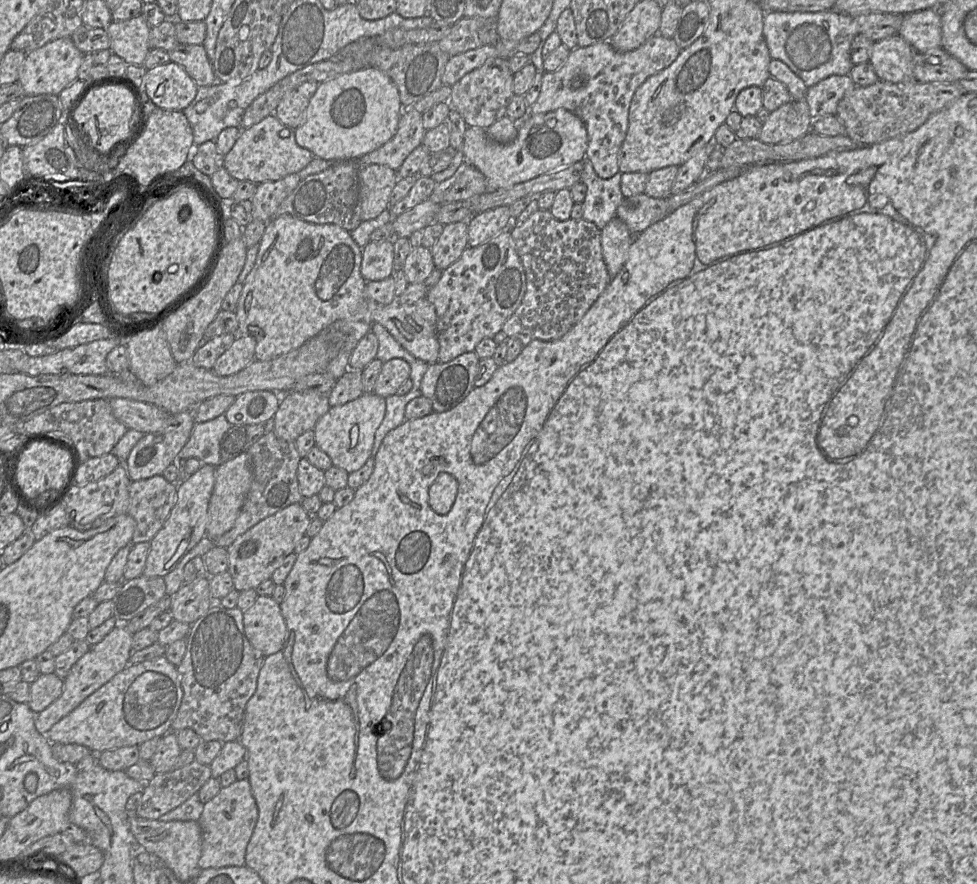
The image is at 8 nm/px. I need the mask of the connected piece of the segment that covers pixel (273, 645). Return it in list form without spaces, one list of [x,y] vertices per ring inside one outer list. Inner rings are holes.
[[[258,595],[254,604],[243,611],[243,625],[245,634],[252,647],[263,657],[279,652],[286,642],[286,621],[280,605],[271,596]]]

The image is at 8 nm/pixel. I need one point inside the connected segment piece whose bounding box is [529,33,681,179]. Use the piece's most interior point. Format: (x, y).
(596, 83)

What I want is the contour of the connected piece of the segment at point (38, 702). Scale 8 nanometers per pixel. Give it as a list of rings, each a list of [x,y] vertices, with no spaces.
[[[54,672],[40,674],[30,684],[30,697],[28,701],[30,709],[39,714],[61,696],[63,689],[64,679],[60,678]]]

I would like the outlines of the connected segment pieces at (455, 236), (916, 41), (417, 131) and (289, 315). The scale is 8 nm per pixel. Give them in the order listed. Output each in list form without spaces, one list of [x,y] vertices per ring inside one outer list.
[[[467,222],[449,223],[430,249],[435,268],[443,271],[456,262],[468,247]]]
[[[935,9],[903,15],[897,35],[922,53],[926,50],[943,49],[941,17]]]
[[[403,107],[396,134],[377,150],[361,156],[358,162],[360,165],[381,164],[397,171],[407,156],[422,144],[425,132],[421,113],[413,107]]]
[[[283,215],[283,216],[279,216],[279,217],[274,217],[270,222],[267,223],[267,227],[265,229],[265,232],[262,236],[262,239],[259,243],[259,251],[256,257],[256,261],[254,264],[254,267],[252,268],[252,270],[250,271],[250,273],[248,274],[245,282],[243,283],[243,290],[240,296],[240,299],[238,301],[238,305],[237,308],[235,310],[236,315],[237,315],[237,320],[238,320],[238,336],[236,337],[245,337],[245,336],[251,336],[255,339],[256,341],[256,346],[255,346],[255,360],[258,361],[270,361],[280,355],[283,355],[285,353],[288,353],[294,349],[297,349],[299,347],[301,347],[306,341],[308,341],[309,339],[311,339],[312,337],[316,336],[317,334],[319,334],[323,329],[325,329],[326,327],[328,327],[329,325],[331,325],[332,323],[334,323],[335,321],[364,321],[364,322],[368,322],[368,323],[379,323],[382,326],[384,326],[387,331],[393,336],[393,338],[404,348],[406,349],[410,354],[412,354],[415,358],[418,358],[426,363],[433,364],[433,363],[437,363],[437,359],[438,359],[438,353],[439,353],[439,342],[437,340],[437,336],[436,336],[436,323],[437,323],[437,316],[436,316],[436,310],[434,305],[425,298],[417,301],[416,303],[414,303],[413,305],[400,305],[397,304],[397,299],[396,299],[396,303],[393,303],[391,305],[382,305],[379,304],[377,302],[375,302],[374,300],[370,299],[367,296],[366,293],[366,280],[362,277],[361,275],[361,271],[360,271],[360,267],[361,267],[361,261],[362,261],[362,248],[360,248],[357,243],[353,240],[351,233],[337,225],[334,224],[312,224],[312,223],[308,223],[302,220],[299,220],[297,218],[294,218],[290,215]]]

